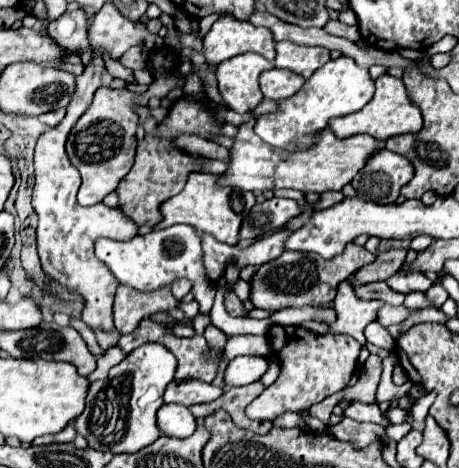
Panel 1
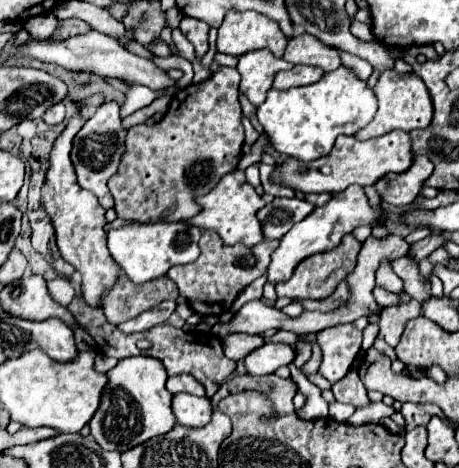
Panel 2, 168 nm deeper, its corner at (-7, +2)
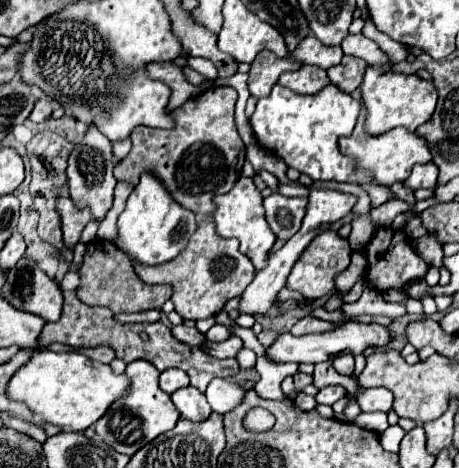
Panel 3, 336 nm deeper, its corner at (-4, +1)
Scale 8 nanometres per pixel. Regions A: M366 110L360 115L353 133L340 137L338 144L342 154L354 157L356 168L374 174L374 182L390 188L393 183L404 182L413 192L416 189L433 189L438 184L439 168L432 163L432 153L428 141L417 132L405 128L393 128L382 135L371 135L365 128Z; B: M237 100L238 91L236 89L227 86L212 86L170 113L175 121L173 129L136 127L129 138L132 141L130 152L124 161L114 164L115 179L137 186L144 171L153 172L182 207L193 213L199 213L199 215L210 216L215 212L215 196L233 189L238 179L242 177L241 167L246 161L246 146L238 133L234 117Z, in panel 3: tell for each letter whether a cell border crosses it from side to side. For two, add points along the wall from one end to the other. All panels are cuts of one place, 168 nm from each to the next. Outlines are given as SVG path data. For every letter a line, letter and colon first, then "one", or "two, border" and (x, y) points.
A: two, border (431, 162), (417, 163), (410, 170), (404, 181)
B: one

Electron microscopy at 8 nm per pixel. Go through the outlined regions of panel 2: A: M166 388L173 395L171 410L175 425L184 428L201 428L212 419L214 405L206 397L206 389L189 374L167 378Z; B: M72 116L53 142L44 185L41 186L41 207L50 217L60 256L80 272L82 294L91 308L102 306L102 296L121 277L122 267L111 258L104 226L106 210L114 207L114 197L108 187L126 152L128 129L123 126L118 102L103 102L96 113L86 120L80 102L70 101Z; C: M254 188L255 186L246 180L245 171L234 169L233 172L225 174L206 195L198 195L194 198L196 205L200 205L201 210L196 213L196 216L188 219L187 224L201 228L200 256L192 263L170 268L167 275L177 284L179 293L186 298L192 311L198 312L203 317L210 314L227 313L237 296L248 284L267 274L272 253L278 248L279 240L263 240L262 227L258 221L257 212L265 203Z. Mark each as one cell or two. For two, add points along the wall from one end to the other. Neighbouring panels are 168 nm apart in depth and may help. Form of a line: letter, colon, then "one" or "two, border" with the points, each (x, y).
A: two, border (173, 395), (183, 391), (205, 397)
B: two, border (87, 121), (72, 139), (70, 159), (75, 170), (77, 182), (87, 189), (106, 209)
C: two, border (202, 231), (204, 229), (213, 230), (227, 244), (240, 242), (251, 246), (263, 240)

